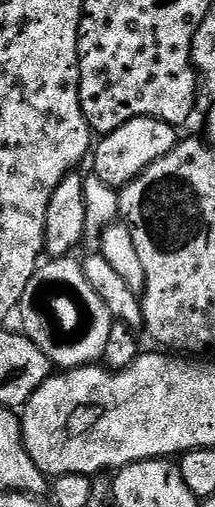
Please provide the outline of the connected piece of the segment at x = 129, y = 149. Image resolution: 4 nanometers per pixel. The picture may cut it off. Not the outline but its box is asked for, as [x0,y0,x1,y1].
[90,117,178,191]

